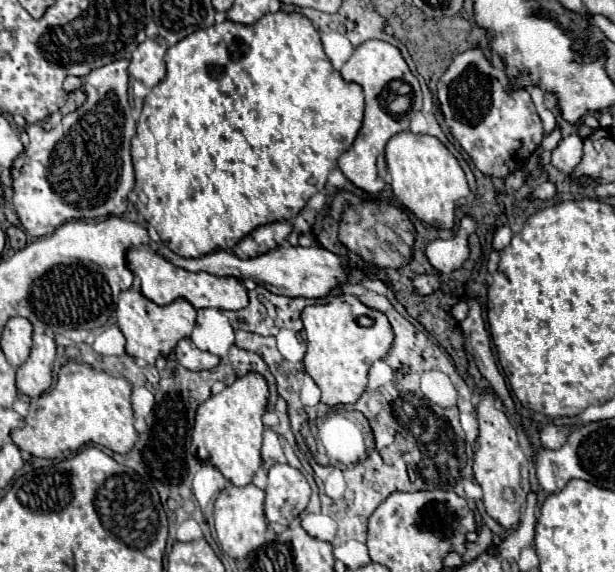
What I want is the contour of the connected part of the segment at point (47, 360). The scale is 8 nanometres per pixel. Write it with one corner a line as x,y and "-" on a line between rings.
35,333
33,335
33,349
29,359
17,369
17,389
29,397
39,397
41,393
45,393
51,387
53,381
53,359
55,359
55,341
43,333

